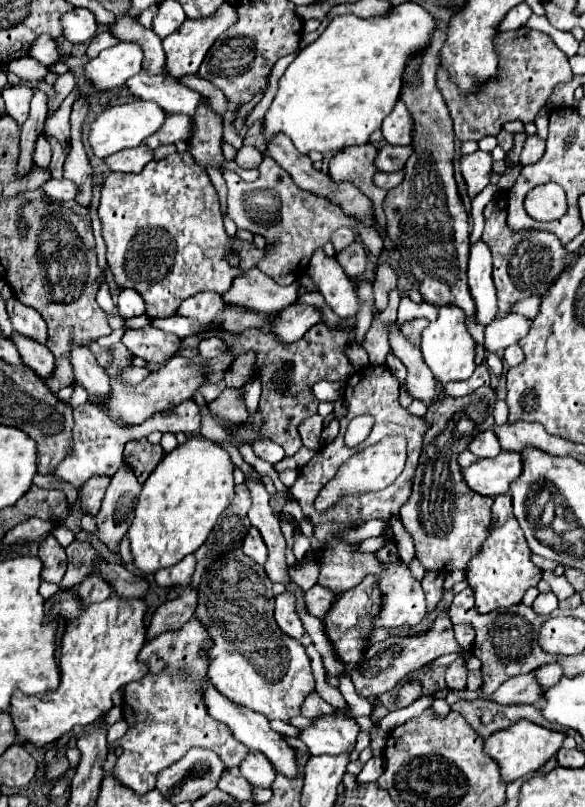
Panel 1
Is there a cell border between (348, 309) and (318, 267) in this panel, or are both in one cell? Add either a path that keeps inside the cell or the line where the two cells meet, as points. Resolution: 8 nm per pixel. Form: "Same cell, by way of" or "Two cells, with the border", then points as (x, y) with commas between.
Same cell, by way of (340, 287)

